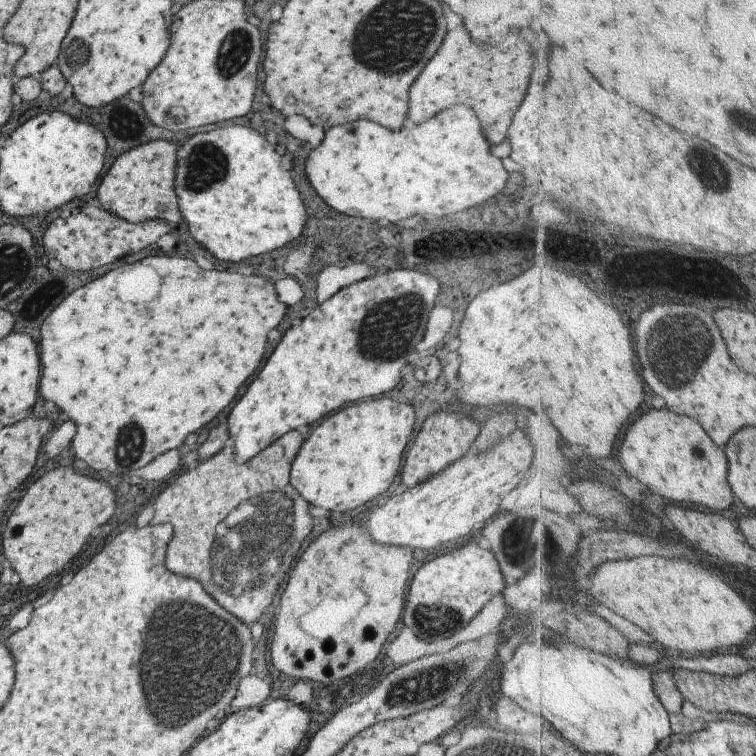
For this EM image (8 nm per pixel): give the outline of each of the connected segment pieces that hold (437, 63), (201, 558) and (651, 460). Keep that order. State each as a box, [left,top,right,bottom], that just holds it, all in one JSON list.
[[407,26,551,146],[148,430,311,626],[618,410,733,510]]

